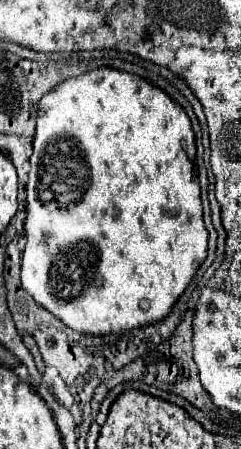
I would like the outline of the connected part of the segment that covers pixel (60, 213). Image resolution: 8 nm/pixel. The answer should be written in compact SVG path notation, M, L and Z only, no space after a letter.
M103 67L57 85L55 91L47 93L39 101L39 111L37 111L37 131L33 137L33 155L27 181L27 207L25 207L27 243L23 249L23 267L21 267L23 289L35 299L39 307L53 313L61 323L87 335L119 333L143 327L147 323L159 323L161 319L165 319L207 257L209 233L203 223L199 181L195 177L193 157L195 157L195 135L189 117L167 93L163 93L149 81L125 71Z

